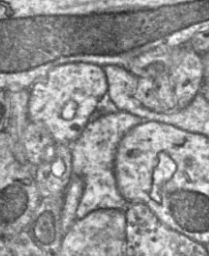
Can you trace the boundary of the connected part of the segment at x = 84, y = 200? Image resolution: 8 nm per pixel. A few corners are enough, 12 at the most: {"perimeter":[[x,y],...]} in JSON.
{"perimeter":[[110,109],[70,144],[84,182],[76,210],[125,210],[114,175],[123,136],[143,119]]}

